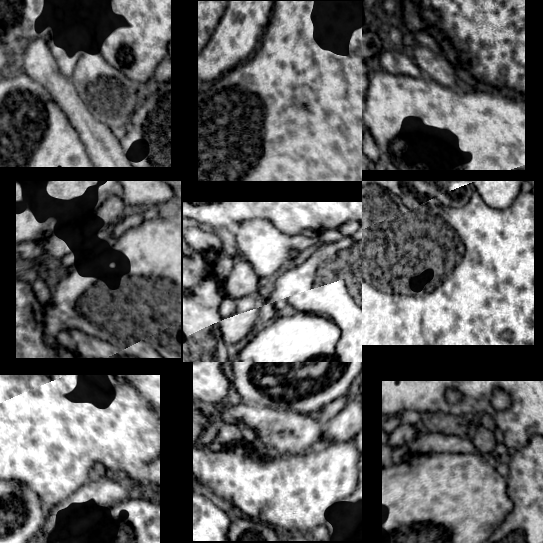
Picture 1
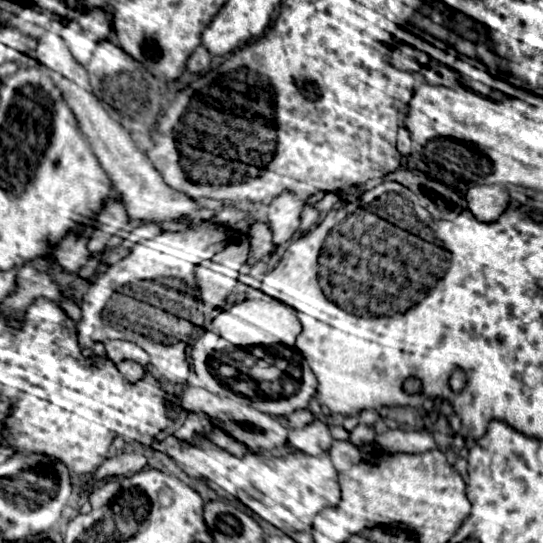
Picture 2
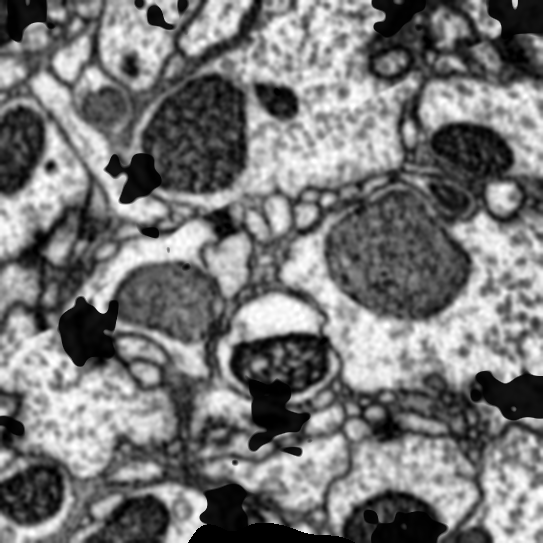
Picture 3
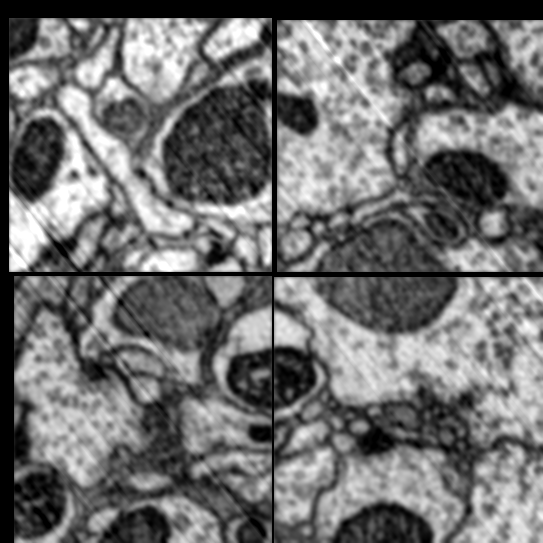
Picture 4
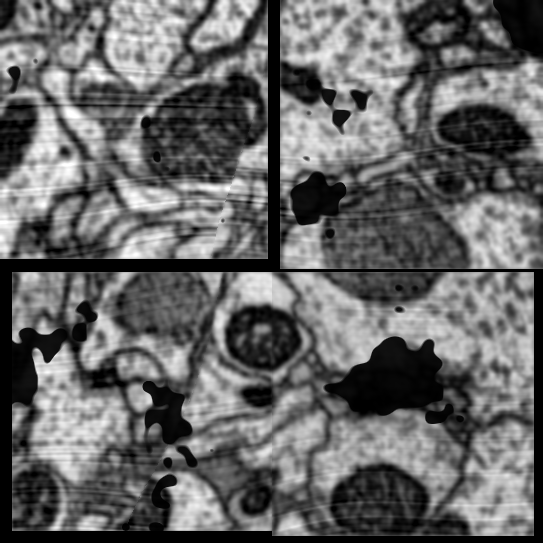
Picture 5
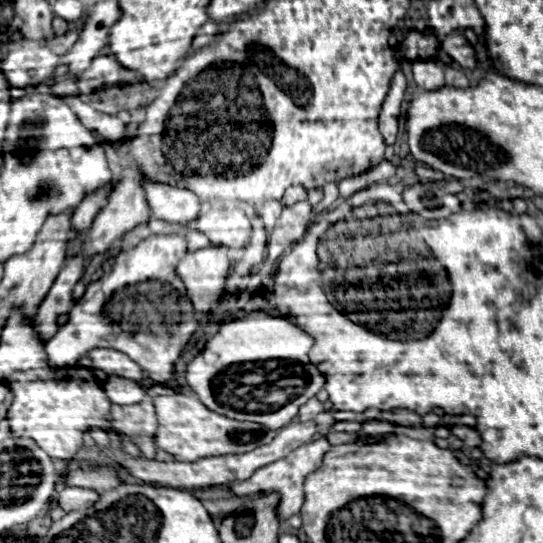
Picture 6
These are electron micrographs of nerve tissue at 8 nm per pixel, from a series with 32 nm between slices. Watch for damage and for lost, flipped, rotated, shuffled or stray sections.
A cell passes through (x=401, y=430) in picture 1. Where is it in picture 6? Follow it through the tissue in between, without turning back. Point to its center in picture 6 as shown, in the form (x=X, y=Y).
(x=354, y=426)

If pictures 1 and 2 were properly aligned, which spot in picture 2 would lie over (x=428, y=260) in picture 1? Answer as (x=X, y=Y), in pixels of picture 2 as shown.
(x=412, y=272)

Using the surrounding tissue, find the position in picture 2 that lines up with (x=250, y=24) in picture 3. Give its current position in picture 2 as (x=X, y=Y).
(x=277, y=14)

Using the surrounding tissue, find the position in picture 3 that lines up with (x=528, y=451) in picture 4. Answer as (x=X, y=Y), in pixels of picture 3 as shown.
(x=541, y=437)

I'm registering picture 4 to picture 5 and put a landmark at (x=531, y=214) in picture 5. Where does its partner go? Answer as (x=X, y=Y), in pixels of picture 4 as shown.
(x=523, y=258)

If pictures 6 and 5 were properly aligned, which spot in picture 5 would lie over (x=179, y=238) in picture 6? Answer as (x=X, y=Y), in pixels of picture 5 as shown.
(x=165, y=229)

